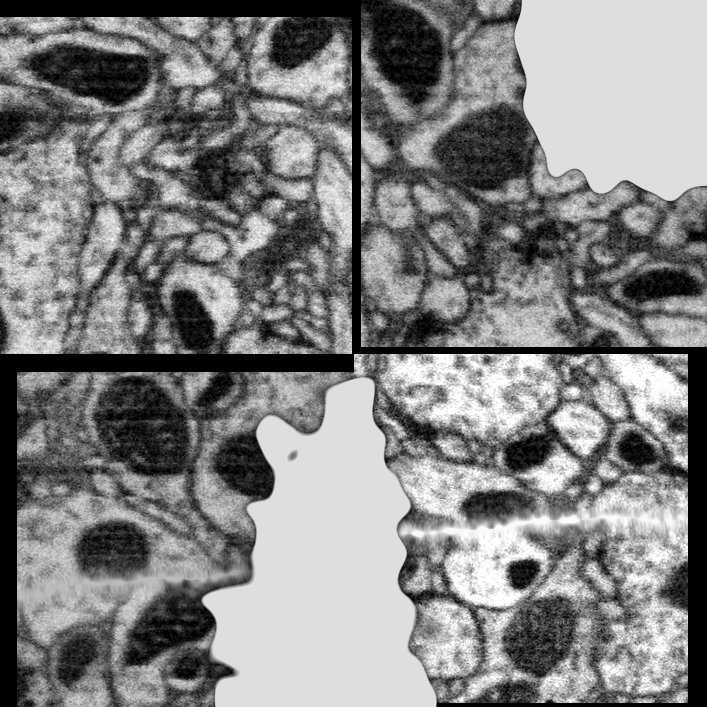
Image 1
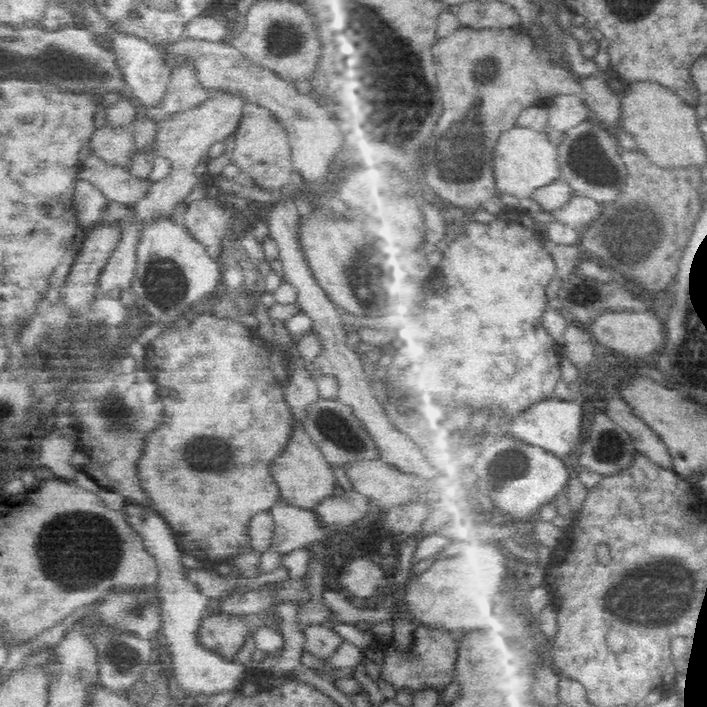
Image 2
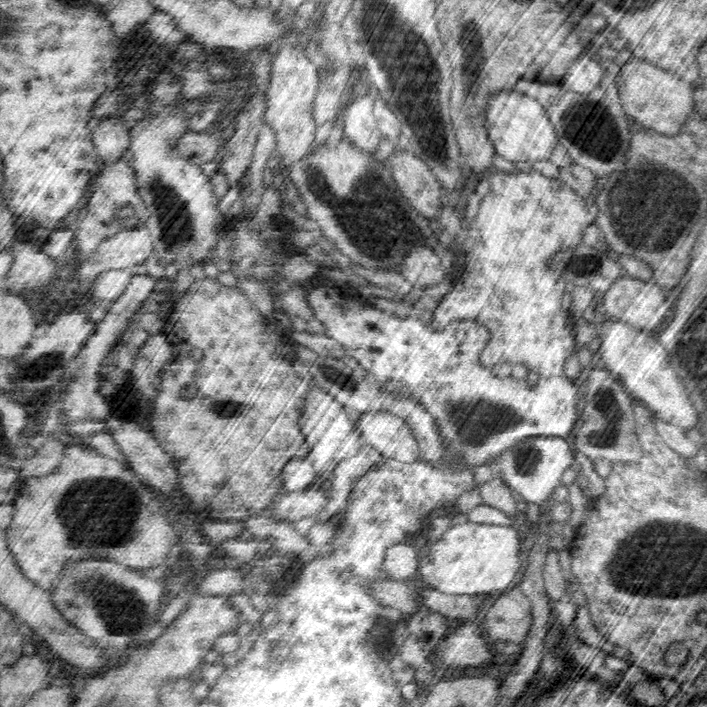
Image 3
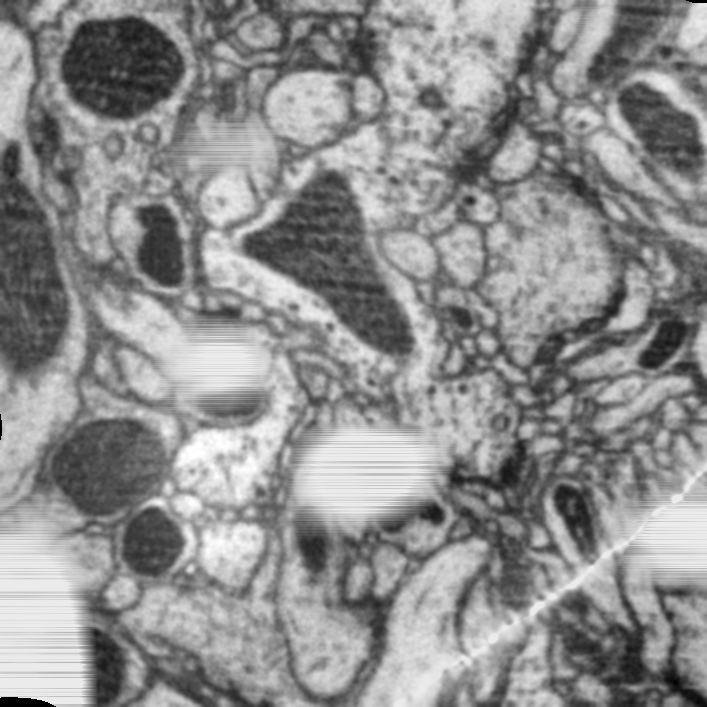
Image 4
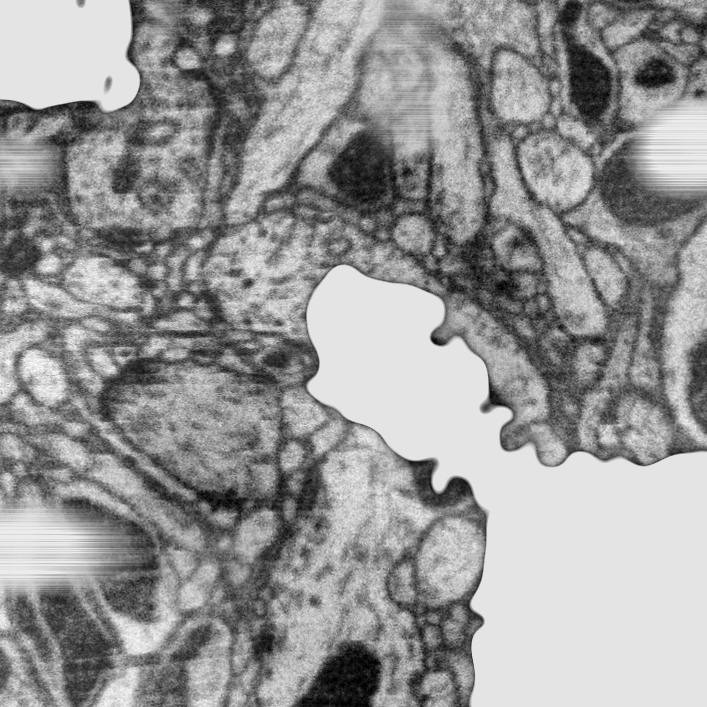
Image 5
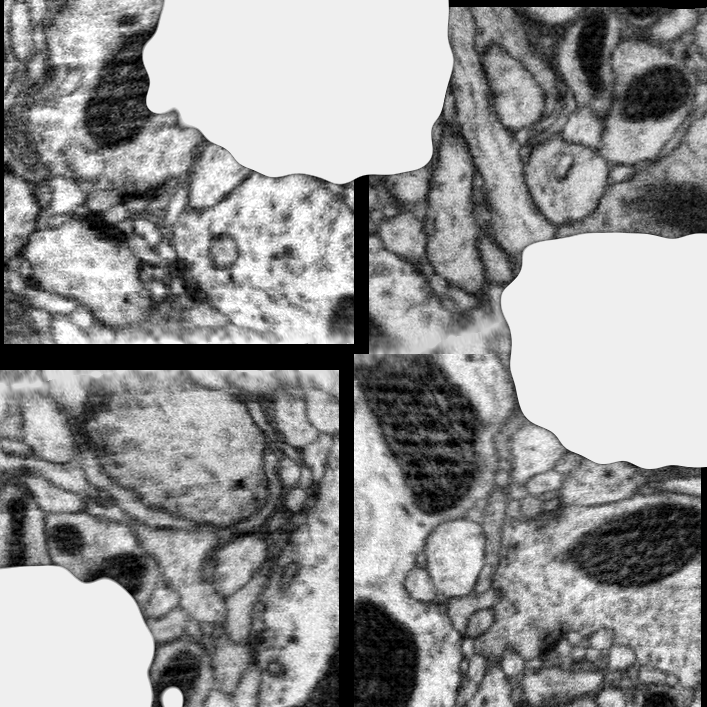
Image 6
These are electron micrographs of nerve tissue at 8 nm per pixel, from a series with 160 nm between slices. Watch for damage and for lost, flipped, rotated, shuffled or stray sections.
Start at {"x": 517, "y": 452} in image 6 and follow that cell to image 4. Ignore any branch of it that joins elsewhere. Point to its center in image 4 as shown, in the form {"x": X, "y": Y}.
{"x": 227, "y": 197}

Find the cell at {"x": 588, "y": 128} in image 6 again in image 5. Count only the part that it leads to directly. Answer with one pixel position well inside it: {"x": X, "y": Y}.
{"x": 571, "y": 129}

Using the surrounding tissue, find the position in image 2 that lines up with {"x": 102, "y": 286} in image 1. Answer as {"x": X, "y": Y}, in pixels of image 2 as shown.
{"x": 88, "y": 286}

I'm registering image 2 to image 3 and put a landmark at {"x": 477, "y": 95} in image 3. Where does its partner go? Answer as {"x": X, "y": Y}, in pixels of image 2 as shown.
{"x": 472, "y": 123}

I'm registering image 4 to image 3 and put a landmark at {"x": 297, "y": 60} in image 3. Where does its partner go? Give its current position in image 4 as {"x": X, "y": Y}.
{"x": 463, "y": 615}

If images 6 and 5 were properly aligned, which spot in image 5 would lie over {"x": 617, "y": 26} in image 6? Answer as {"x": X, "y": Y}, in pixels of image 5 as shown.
{"x": 601, "y": 7}

